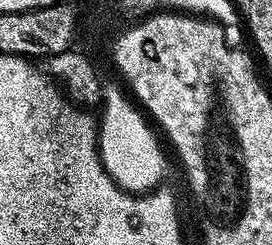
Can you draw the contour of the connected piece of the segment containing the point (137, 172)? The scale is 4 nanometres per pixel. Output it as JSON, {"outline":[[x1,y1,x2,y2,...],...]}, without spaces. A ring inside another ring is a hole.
{"outline":[[106,85,101,92,103,110,99,113,97,124,99,154,116,187,142,195,158,189,157,186,167,170,167,160,158,133,152,132,152,125,146,115,132,102,126,91,121,86,120,88]]}

